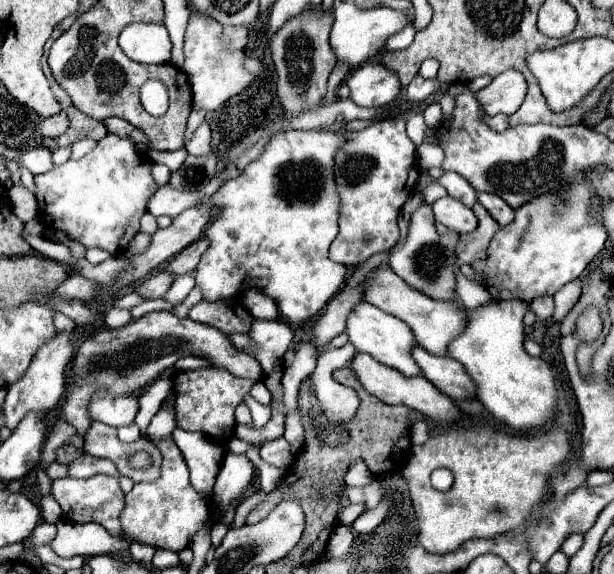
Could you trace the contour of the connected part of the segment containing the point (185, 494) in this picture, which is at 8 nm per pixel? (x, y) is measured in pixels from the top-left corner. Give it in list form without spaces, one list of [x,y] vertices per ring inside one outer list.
[[[161,438],[161,440],[151,440],[161,456],[161,476],[153,482],[139,482],[133,486],[133,490],[125,496],[125,508],[121,512],[121,528],[125,536],[131,536],[131,540],[155,546],[155,548],[165,548],[171,552],[181,552],[187,548],[193,540],[193,536],[207,524],[213,522],[217,516],[215,504],[211,498],[199,494],[191,482],[189,482],[189,470],[187,464],[181,456],[181,450],[173,444],[171,438]]]

